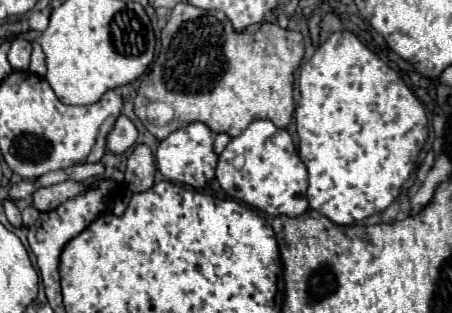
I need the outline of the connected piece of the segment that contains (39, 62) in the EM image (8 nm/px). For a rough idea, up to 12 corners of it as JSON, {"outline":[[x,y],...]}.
{"outline":[[33,41],[31,73],[45,75],[45,57],[41,45]]}

